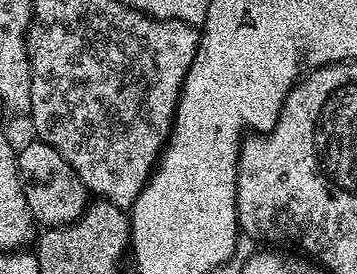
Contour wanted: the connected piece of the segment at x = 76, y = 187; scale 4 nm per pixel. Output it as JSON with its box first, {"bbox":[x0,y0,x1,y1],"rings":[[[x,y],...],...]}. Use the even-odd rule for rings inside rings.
{"bbox":[18,140,89,227],"rings":[[[32,140],[24,150],[18,151],[19,179],[25,192],[25,200],[36,223],[44,227],[67,226],[83,215],[89,201],[89,191],[83,181],[69,168],[69,164],[48,142]]]}

